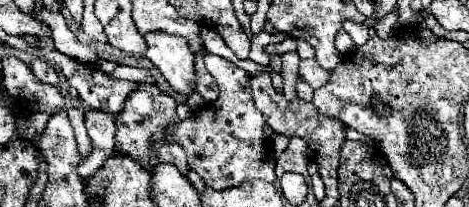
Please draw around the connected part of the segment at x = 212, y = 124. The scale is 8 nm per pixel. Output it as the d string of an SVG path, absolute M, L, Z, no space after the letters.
M212 53L204 55L204 65L218 81L218 99L192 111L188 119L166 127L164 141L182 145L188 157L188 167L214 189L230 189L254 179L276 183L276 157L264 135L264 115L252 101L250 75Z

